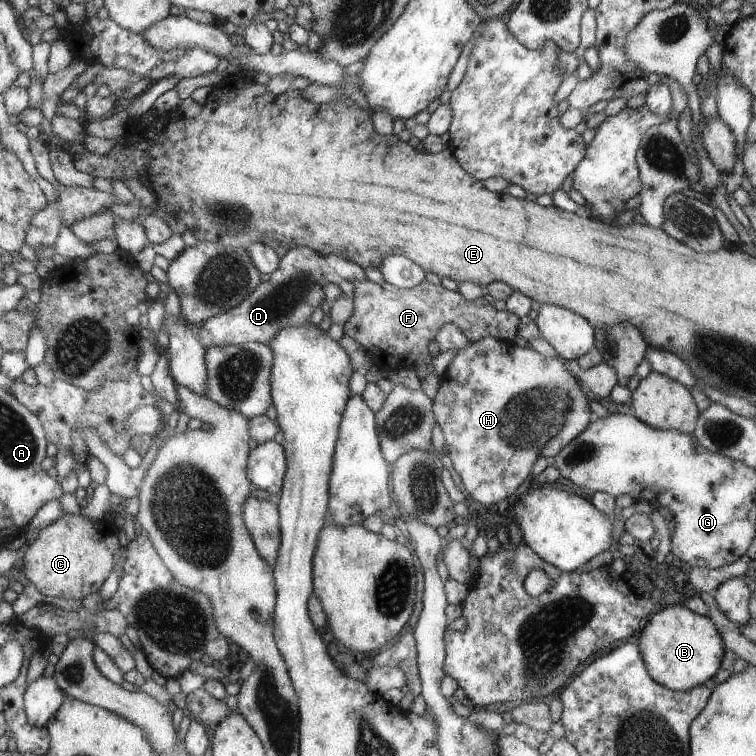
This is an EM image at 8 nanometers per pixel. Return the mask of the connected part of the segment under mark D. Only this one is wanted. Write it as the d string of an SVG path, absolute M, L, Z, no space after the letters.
M302 246L289 249L268 282L261 282L236 307L198 325L200 342L206 348L240 345L249 341L268 345L281 329L299 325L311 318L314 308L325 300L322 284L332 282L339 286L342 280L354 284L365 279L364 269L340 256L324 255Z

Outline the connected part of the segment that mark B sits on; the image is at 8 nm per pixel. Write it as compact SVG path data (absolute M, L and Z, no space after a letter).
M679 602L664 605L664 607L650 618L650 623L638 638L637 643L653 680L674 691L688 691L709 684L721 669L725 654L726 648L722 634L710 617L698 615L688 608L682 608Z

